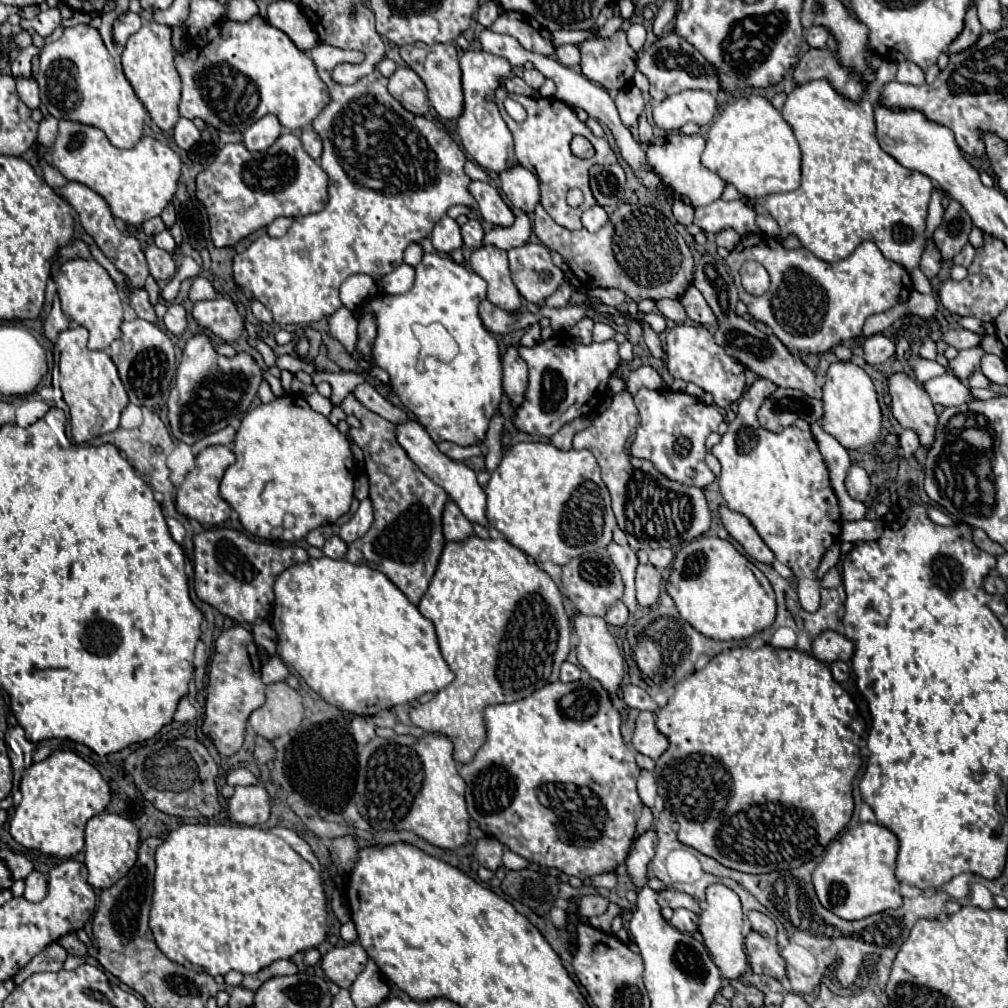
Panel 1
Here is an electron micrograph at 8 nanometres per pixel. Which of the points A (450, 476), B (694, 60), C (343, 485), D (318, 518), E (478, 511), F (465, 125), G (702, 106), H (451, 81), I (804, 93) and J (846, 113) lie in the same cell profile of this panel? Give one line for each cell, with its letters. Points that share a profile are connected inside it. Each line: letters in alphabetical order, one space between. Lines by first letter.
A E
B
C D
F
G
H
I J

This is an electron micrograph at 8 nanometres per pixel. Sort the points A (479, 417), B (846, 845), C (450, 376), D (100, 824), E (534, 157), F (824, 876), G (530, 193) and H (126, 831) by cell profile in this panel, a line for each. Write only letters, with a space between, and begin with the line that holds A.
A C
B F
D H
E
G

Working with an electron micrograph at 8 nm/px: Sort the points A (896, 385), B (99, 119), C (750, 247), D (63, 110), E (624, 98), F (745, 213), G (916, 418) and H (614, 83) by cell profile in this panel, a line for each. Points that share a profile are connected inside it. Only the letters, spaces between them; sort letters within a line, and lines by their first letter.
A G
B D
C
E
F
H

